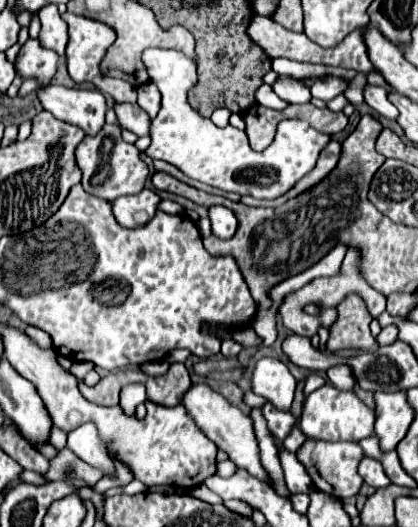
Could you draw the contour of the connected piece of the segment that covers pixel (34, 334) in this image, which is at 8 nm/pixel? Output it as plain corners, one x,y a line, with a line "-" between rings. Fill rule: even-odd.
26,327
26,335
42,349
52,349
52,337
42,331
42,329
36,329
36,327

